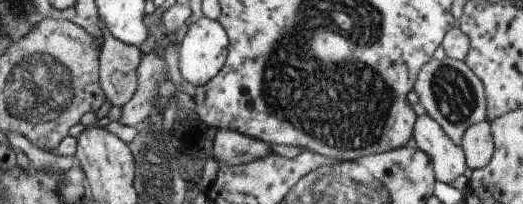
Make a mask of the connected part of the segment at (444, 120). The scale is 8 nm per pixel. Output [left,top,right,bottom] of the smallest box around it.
[412,57,486,145]

